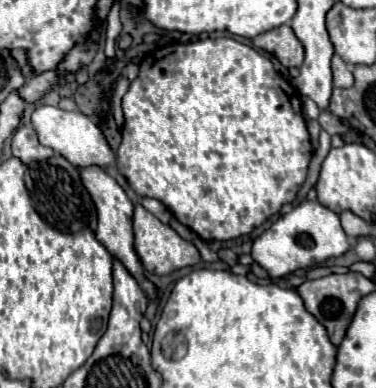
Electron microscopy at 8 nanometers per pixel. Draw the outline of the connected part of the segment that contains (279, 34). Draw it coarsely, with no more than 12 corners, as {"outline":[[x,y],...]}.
{"outline":[[287,24],[255,36],[253,46],[287,68],[303,64],[303,46]]}

